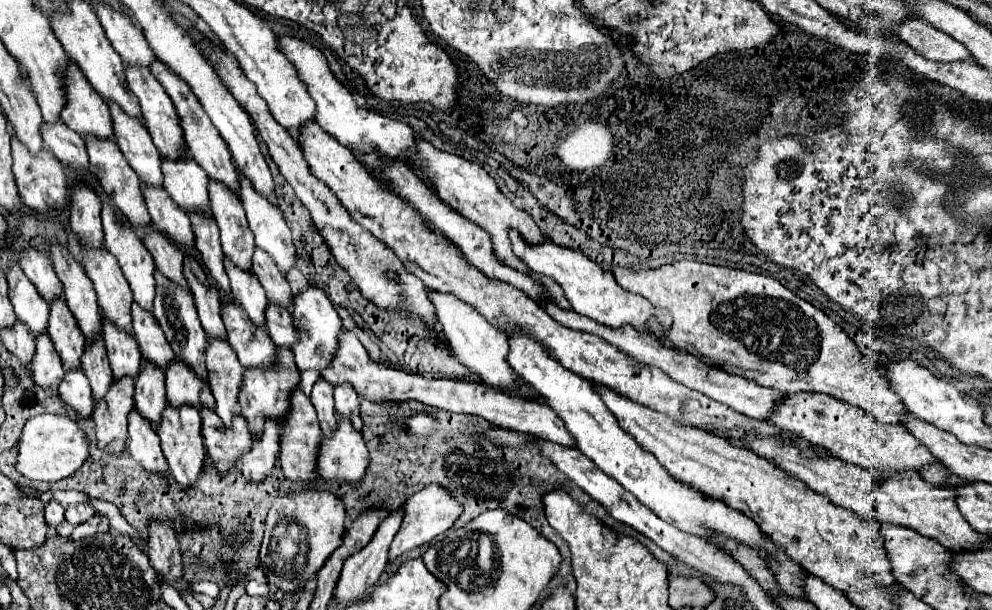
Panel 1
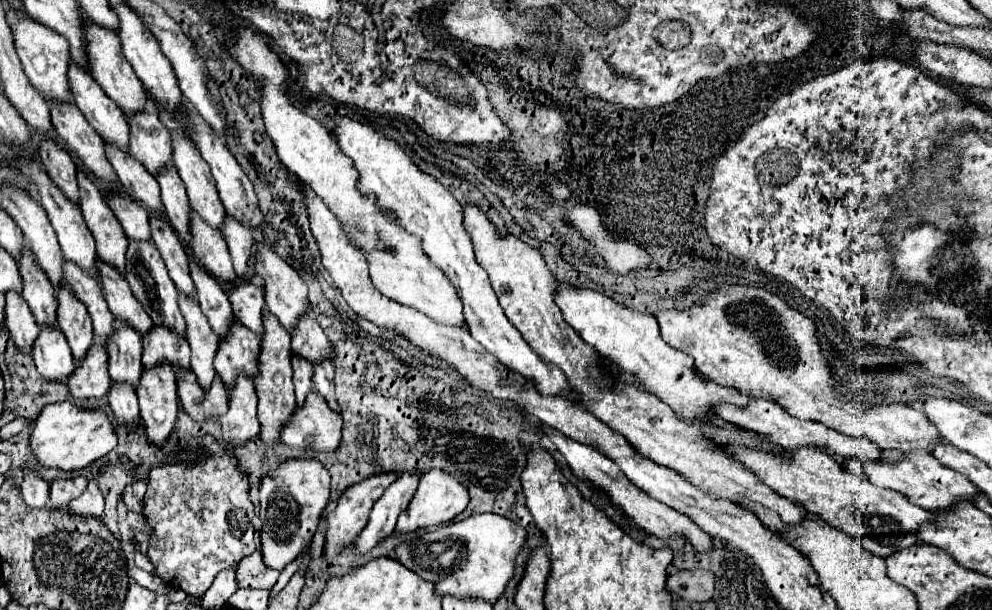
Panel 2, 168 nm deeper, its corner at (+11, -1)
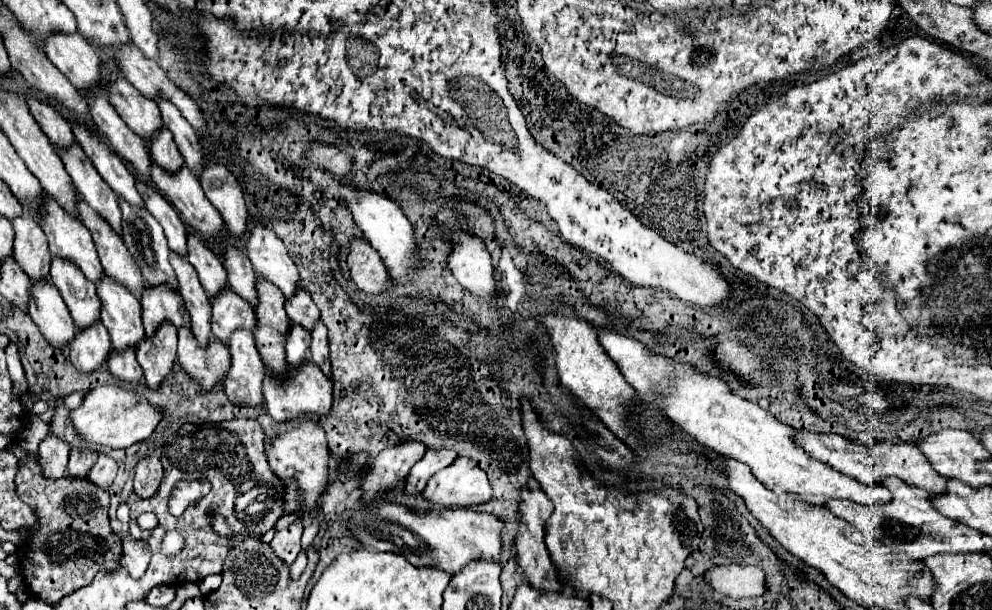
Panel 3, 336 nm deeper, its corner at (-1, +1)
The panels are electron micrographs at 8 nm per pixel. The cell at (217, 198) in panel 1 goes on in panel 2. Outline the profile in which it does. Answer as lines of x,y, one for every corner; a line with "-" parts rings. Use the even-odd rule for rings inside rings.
172,133
174,147
174,165
178,175
186,183
190,207
210,223
210,227
222,229
222,219
226,219
226,209
218,199
218,191
214,187
214,179
210,175
210,167
204,159
200,159
198,151
186,141
182,135

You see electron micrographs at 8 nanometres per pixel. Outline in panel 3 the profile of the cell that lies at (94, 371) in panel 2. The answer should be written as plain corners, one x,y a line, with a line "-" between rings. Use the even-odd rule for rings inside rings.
98,321
98,325
90,325
90,329
78,329
74,341
70,341
70,361
82,371
90,373
98,367
106,365
106,357
110,353
110,335
106,327

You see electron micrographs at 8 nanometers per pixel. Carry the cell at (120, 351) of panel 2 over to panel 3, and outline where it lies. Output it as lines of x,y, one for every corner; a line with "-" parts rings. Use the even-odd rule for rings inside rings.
110,277
98,281
98,297
102,301
102,323
112,337
112,347
126,349
136,347
146,335
142,327
142,305
138,297
122,289

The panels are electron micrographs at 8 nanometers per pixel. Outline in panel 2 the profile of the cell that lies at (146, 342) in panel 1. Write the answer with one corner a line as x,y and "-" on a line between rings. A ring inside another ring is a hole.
98,259
98,269
104,289
104,299
112,315
116,319
122,319
128,327
134,327
134,331
138,331
140,335
146,335
146,331
150,331
154,323
150,323
150,317
146,315
142,305
134,299
126,279
120,277
120,273
114,267
102,263
100,259

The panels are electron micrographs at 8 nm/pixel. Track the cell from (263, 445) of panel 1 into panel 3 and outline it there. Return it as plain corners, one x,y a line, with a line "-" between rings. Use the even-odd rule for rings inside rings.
236,329
230,337
228,349
230,369
224,377
228,399
242,405
260,405
264,401
262,379
266,375
266,367
256,349
252,331

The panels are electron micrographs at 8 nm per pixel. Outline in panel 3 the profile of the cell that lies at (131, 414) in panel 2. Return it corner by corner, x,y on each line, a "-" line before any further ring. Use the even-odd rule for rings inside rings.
124,349
122,353
110,351
110,357
106,359
106,365
110,373
124,381
142,381
142,367
136,361
136,355
132,349

